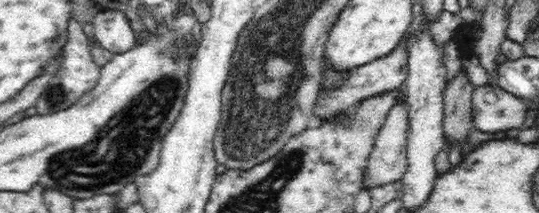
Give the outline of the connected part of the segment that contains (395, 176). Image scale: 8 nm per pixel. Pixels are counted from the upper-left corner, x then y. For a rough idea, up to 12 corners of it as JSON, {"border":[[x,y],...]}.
{"border":[[408,98],[391,107],[366,162],[367,188],[407,169]]}

